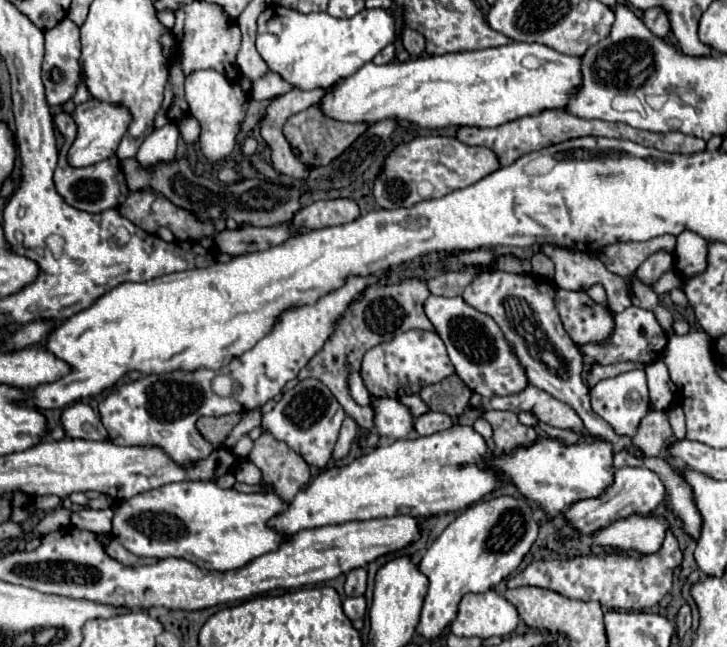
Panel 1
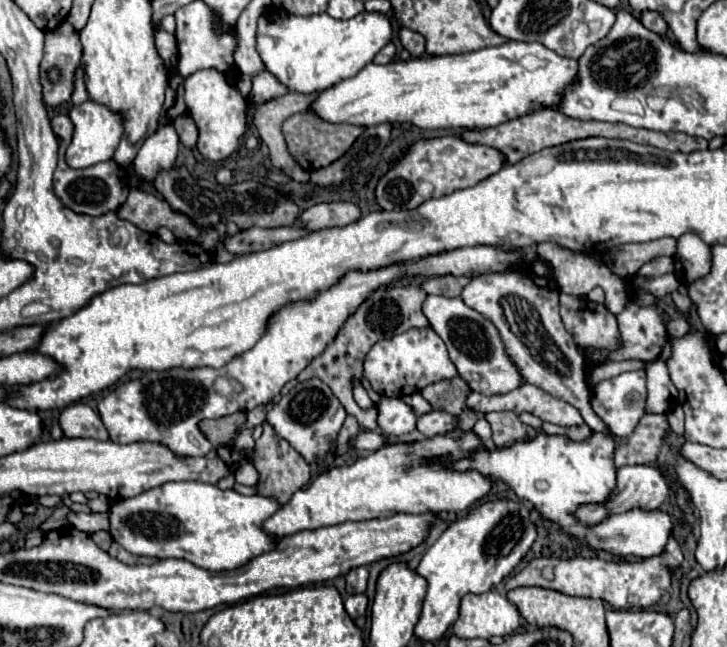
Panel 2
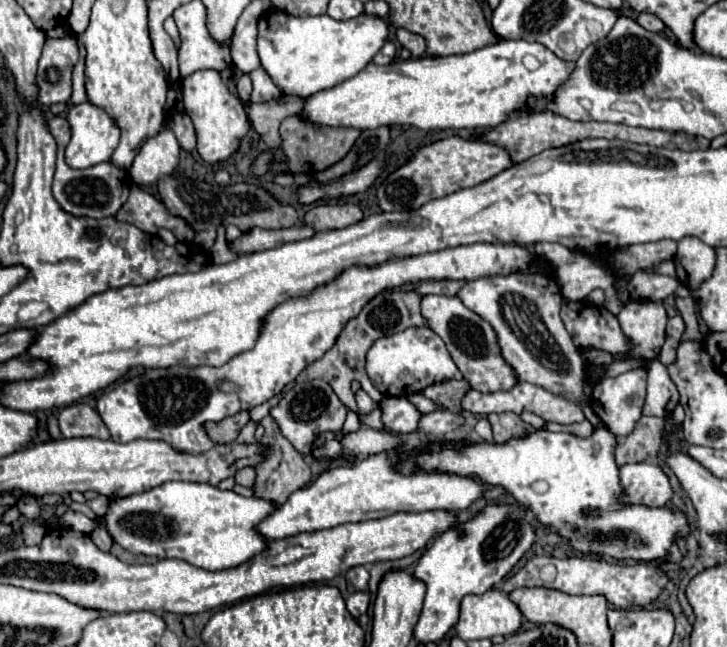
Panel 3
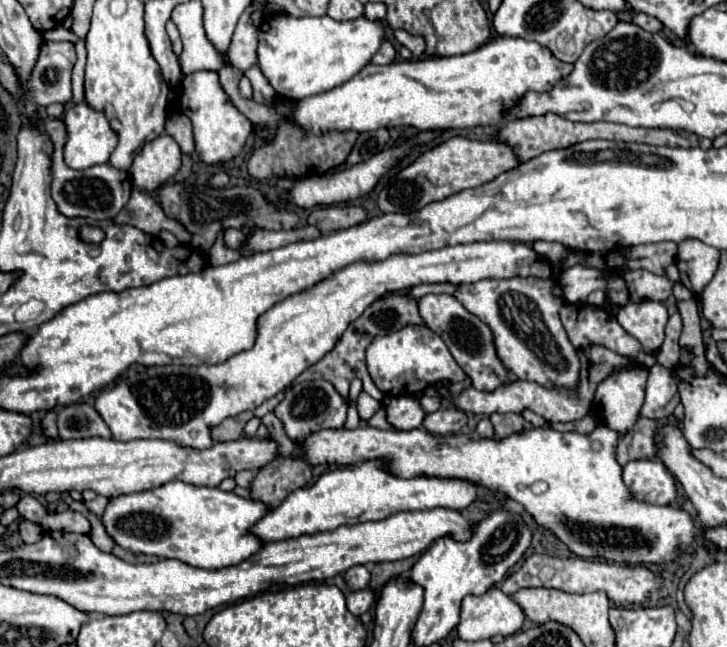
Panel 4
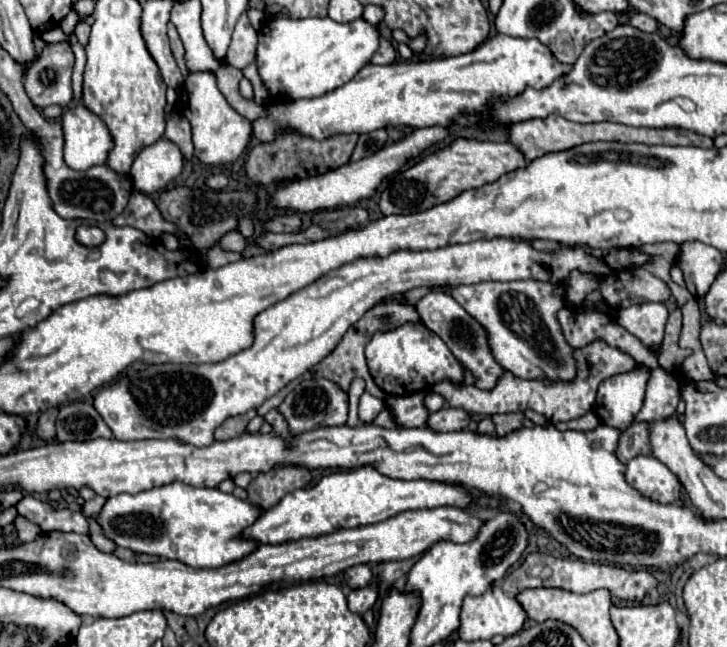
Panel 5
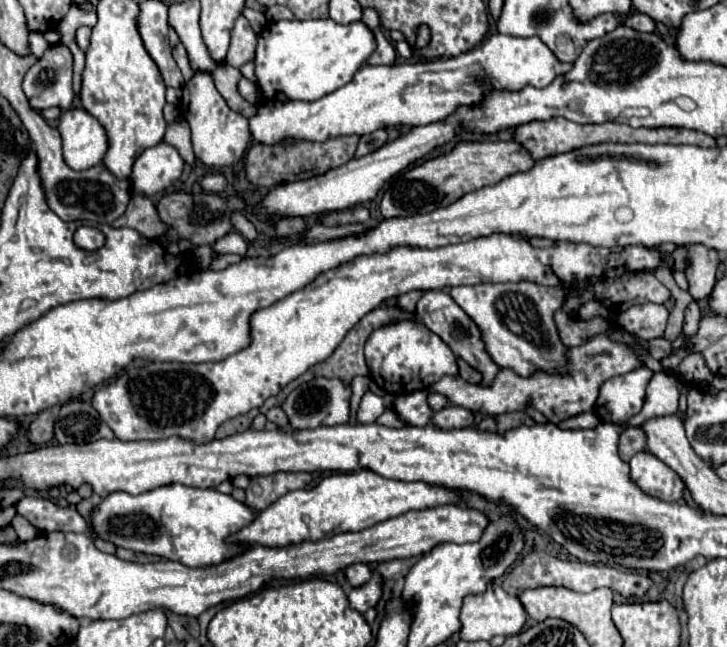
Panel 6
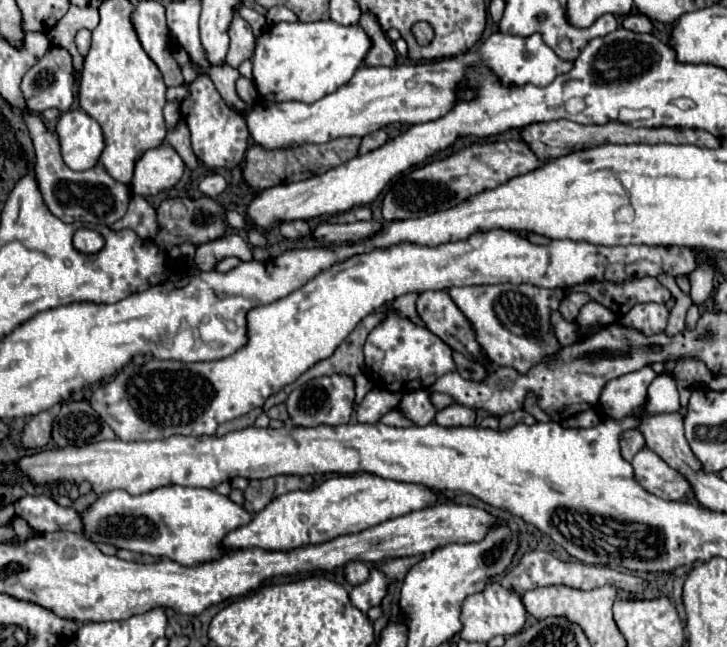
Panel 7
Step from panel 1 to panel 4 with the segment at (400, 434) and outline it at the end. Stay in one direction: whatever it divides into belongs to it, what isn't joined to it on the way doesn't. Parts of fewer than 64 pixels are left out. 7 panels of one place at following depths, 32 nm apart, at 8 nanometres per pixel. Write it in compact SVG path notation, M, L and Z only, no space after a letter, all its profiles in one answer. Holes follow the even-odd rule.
M396 396L384 398L382 408L386 410L386 420L394 430L414 430L422 426L424 412L420 404L412 396Z

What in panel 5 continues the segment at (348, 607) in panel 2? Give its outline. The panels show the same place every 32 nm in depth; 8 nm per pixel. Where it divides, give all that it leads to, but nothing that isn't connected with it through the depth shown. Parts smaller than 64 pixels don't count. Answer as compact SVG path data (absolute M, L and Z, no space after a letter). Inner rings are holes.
M366 586L366 588L360 588L360 590L352 590L348 594L348 608L356 614L364 614L366 610L370 610L374 606L378 598L378 590L376 586Z

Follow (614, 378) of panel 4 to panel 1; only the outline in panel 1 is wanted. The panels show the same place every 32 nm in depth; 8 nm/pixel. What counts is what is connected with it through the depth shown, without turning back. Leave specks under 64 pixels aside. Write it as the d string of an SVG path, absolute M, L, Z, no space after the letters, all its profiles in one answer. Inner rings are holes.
M642 368L624 372L616 378L606 378L600 380L596 386L590 388L590 400L592 408L598 416L602 416L614 430L616 434L622 436L634 436L640 420L648 414L648 386L646 386L646 374Z

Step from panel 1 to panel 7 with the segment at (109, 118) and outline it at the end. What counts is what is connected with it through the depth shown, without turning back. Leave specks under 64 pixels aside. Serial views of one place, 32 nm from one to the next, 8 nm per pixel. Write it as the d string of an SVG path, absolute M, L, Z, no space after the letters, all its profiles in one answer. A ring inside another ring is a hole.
M74 108L58 118L56 132L60 136L62 158L72 170L88 170L98 164L104 150L104 134L100 124L84 110Z

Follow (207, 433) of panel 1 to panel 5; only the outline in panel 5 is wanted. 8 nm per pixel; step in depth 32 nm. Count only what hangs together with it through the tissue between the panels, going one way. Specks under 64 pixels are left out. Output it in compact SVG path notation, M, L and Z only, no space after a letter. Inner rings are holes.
M250 410L250 412L246 412L246 414L240 414L240 416L234 416L234 418L224 420L224 424L220 424L220 428L216 428L214 440L230 440L230 438L236 438L236 436L244 434L246 424L248 424L254 416L256 416L256 410Z

